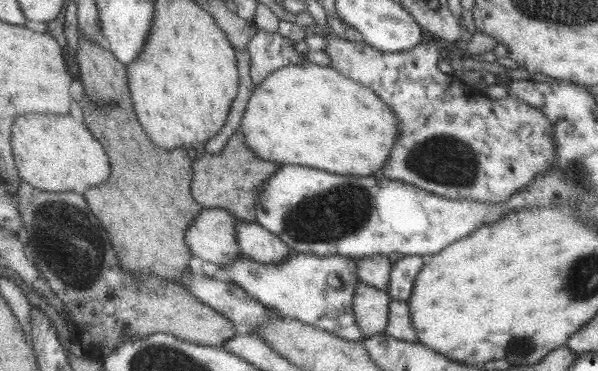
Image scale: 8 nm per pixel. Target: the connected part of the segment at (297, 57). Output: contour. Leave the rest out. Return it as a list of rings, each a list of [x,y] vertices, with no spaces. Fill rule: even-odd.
[[[259,30],[252,38],[247,50],[251,54],[251,77],[256,85],[280,68],[304,63],[305,58],[294,49],[294,43],[287,37],[264,30]]]

